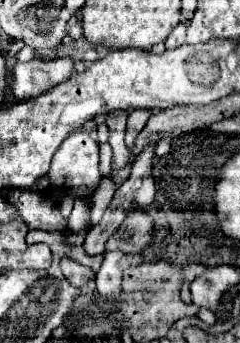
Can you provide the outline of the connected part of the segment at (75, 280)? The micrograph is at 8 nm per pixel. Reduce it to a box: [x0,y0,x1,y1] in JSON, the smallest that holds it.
[62,259,92,287]

